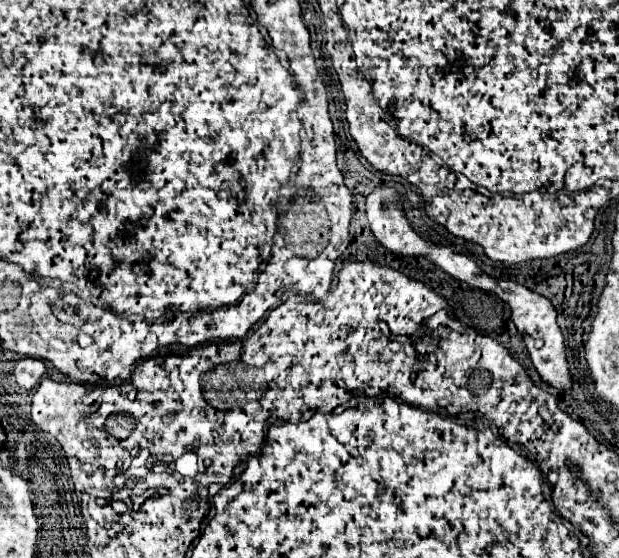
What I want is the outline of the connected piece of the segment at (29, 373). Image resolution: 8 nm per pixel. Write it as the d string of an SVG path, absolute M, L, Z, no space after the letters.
M23 358L23 360L17 360L15 362L15 378L17 378L17 384L25 390L31 390L35 388L43 374L45 374L45 364L41 360L35 360L35 358Z

